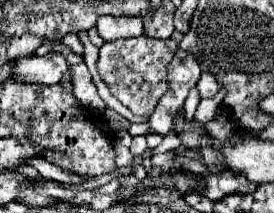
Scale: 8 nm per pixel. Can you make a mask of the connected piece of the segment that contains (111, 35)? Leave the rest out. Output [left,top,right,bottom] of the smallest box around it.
[95,17,145,41]

